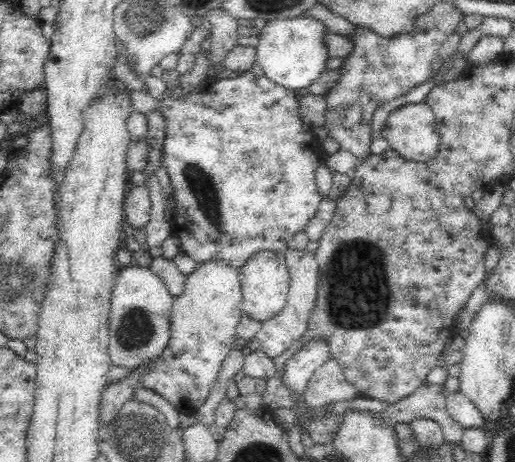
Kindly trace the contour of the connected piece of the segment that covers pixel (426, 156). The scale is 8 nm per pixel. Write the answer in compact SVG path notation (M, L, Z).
M425 101L405 104L389 113L383 127L383 137L388 140L390 148L406 160L428 163L436 160L439 155L441 136L438 133L434 112Z

